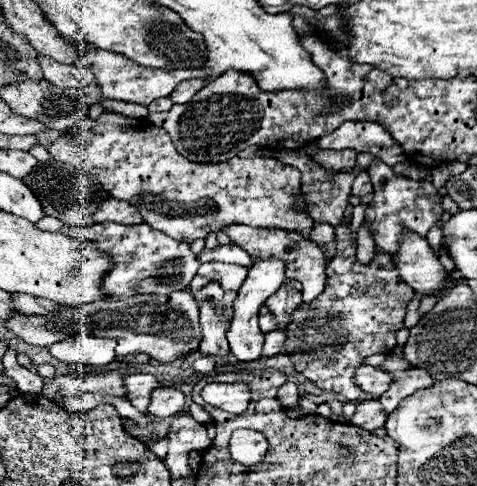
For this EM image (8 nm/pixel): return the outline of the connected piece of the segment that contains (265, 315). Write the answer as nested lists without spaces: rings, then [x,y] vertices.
[[[263,306],[261,312],[259,312],[259,328],[261,328],[263,334],[267,334],[267,332],[271,332],[271,330],[277,328],[277,322],[273,320],[273,314],[269,312],[267,306]]]

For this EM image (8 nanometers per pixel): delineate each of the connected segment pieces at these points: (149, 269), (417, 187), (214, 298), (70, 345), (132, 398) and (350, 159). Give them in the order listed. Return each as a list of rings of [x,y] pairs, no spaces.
[[[101,222],[87,228],[71,228],[69,236],[77,240],[95,242],[105,254],[113,256],[115,266],[109,270],[109,274],[103,280],[103,292],[113,298],[129,298],[133,294],[167,294],[173,290],[185,290],[189,282],[195,278],[197,268],[203,262],[211,262],[211,260],[243,264],[247,268],[251,266],[251,256],[235,244],[217,246],[213,250],[205,248],[199,254],[195,254],[189,248],[189,243],[177,242],[159,230],[149,228],[147,224],[123,226],[113,222]]]
[[[375,160],[367,168],[367,172],[369,172],[373,188],[375,188],[375,198],[373,198],[371,206],[367,208],[365,220],[375,236],[375,244],[379,250],[393,254],[397,250],[397,240],[401,236],[401,230],[411,230],[411,232],[417,232],[419,236],[425,236],[427,230],[441,218],[441,214],[443,214],[443,208],[439,204],[441,196],[431,182],[427,182],[427,180],[415,182],[409,178],[399,178],[381,160]]]
[[[213,280],[193,294],[199,306],[199,322],[203,334],[199,352],[219,354],[219,356],[225,356],[229,352],[225,332],[229,328],[229,318],[233,314],[235,294],[237,292],[225,292]]]
[[[77,336],[73,340],[63,340],[49,346],[51,356],[67,364],[83,366],[107,366],[115,358],[115,344],[109,338]]]
[[[129,374],[125,378],[125,386],[129,388],[127,400],[139,410],[147,412],[147,406],[151,402],[151,394],[155,388],[163,386],[153,374]]]
[[[349,148],[347,150],[321,150],[315,154],[313,160],[325,168],[339,172],[339,170],[351,170],[355,166],[355,156],[357,152]]]

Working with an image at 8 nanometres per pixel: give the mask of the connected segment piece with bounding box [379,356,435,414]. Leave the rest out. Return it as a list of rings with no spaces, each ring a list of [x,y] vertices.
[[[389,356],[381,368],[393,372],[395,378],[389,390],[379,398],[385,414],[391,414],[403,398],[411,396],[419,388],[429,388],[435,382],[427,372],[421,372],[421,368],[413,368],[407,360],[397,360],[395,356]]]

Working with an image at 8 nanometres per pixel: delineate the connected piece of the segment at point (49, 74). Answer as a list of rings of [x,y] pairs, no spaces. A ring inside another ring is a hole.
[[[37,54],[37,60],[43,70],[45,80],[49,80],[55,86],[83,88],[83,86],[95,82],[95,76],[89,72],[89,68],[81,68],[77,64],[61,64],[57,60],[49,60],[43,54]]]

